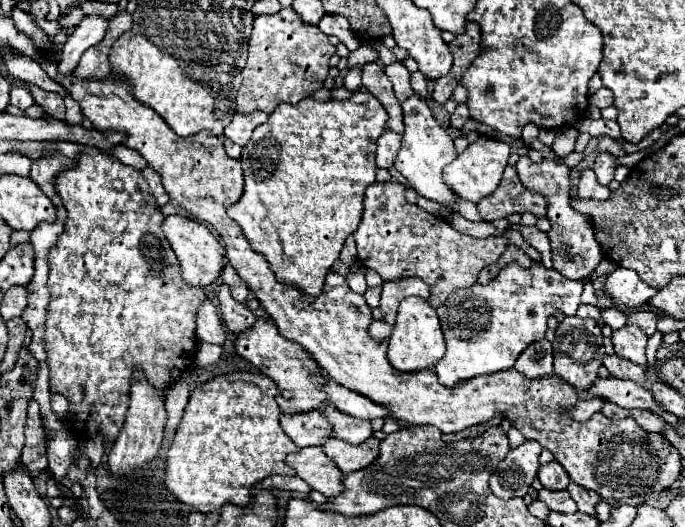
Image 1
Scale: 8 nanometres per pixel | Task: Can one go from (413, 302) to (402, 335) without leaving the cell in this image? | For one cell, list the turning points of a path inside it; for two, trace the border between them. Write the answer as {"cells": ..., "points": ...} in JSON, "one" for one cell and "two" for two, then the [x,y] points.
{"cells":"one","points":[[403,319]]}

